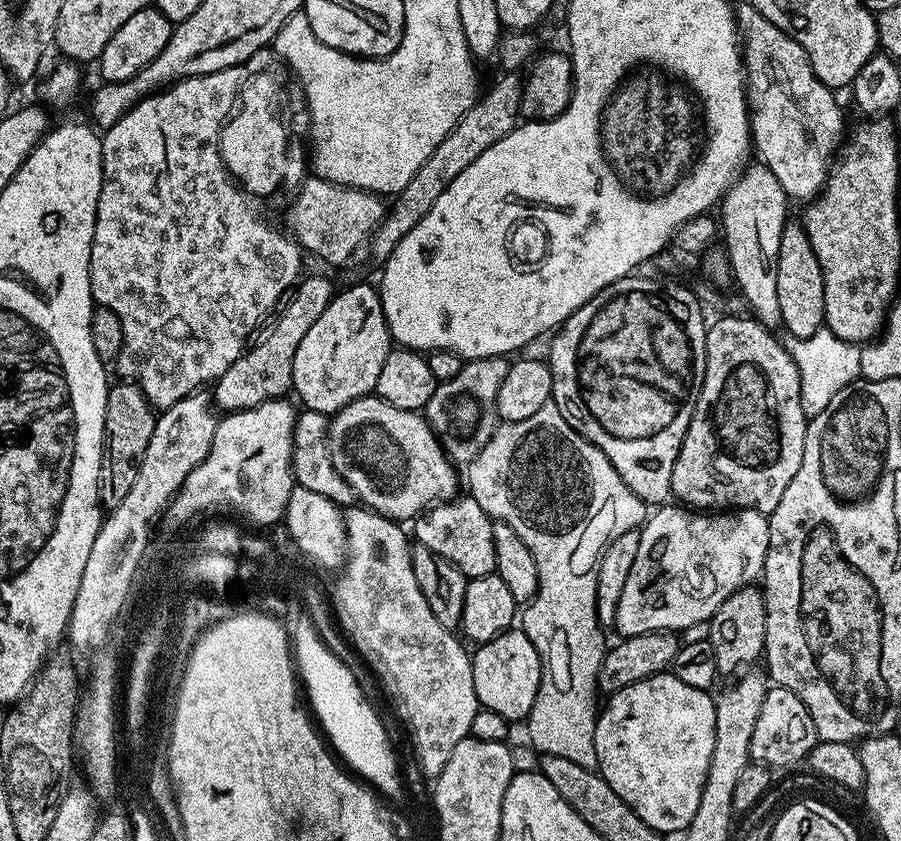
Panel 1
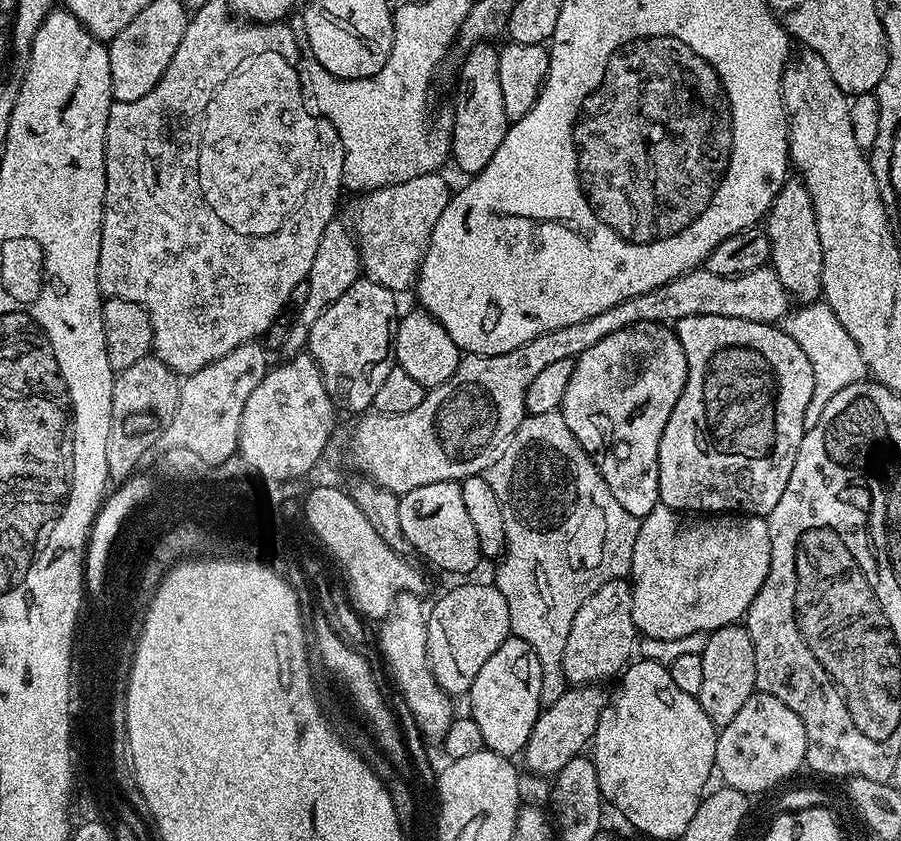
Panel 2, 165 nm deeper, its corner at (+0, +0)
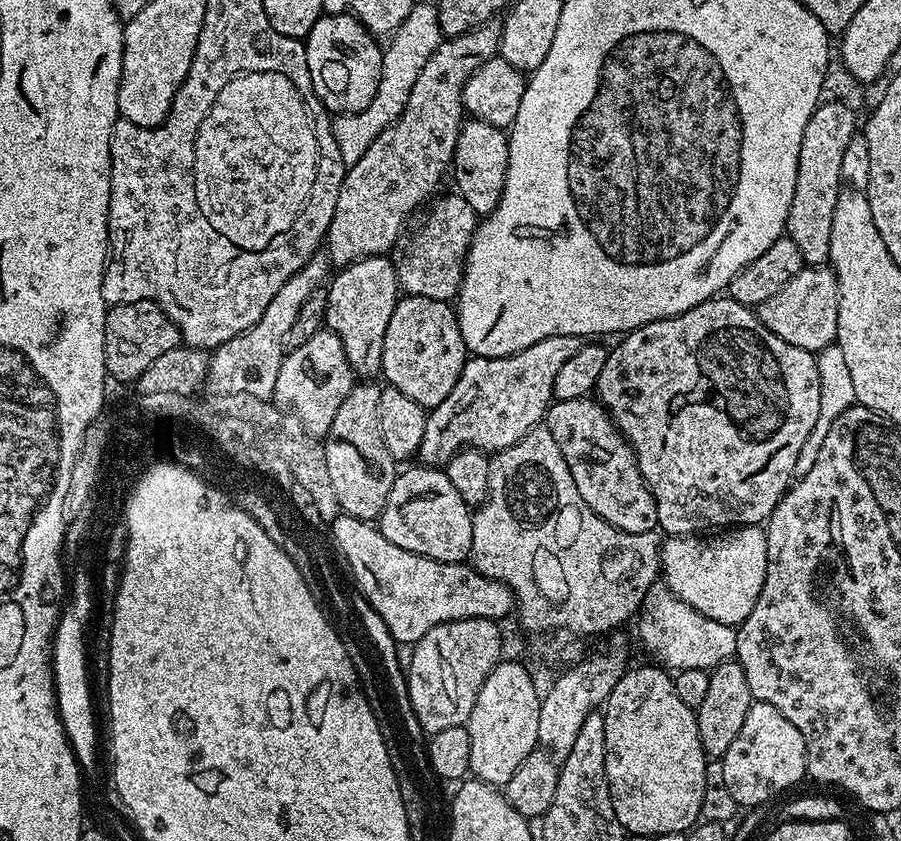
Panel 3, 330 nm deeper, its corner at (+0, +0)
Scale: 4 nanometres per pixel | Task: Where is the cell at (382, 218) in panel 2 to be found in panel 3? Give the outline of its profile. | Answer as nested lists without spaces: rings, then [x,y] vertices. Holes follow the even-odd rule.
[[[459,194],[444,196],[428,212],[428,217],[420,224],[420,229],[412,236],[412,241],[404,248],[400,257],[395,257],[396,280],[401,289],[410,296],[425,296],[435,300],[457,299],[460,278],[464,270],[464,257],[472,235],[476,233],[478,217],[476,211]]]

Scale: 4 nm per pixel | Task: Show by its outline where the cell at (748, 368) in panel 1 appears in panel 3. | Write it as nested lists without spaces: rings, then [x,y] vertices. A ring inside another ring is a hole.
[[[713,298],[677,316],[643,324],[641,328],[635,328],[633,332],[627,333],[621,340],[624,341],[616,349],[613,347],[609,351],[606,366],[602,366],[602,374],[598,374],[594,392],[599,403],[603,404],[605,412],[611,416],[612,423],[619,428],[620,433],[636,453],[642,478],[656,500],[658,510],[656,523],[659,531],[668,536],[690,536],[704,534],[709,530],[728,530],[733,526],[763,525],[772,515],[776,503],[783,498],[793,483],[792,471],[799,451],[802,450],[802,444],[809,437],[810,430],[814,429],[814,422],[819,417],[817,357],[798,346],[790,346],[790,342],[782,342],[778,334],[762,326],[759,315],[749,305],[740,304],[731,298]]]

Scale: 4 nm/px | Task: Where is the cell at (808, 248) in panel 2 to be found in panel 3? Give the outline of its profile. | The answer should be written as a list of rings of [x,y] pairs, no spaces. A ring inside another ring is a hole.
[[[840,100],[821,102],[812,111],[812,117],[806,122],[806,134],[802,134],[802,150],[798,150],[798,178],[794,182],[794,198],[790,202],[786,235],[802,254],[805,265],[820,266],[828,260],[830,254],[830,230],[834,226],[834,210],[842,191],[842,156],[850,140],[857,135],[856,116]]]

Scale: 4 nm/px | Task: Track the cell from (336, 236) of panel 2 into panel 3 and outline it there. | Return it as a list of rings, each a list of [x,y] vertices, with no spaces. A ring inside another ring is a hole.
[[[493,18],[466,34],[441,39],[434,54],[426,58],[400,117],[345,171],[326,237],[329,265],[342,269],[367,256],[391,253],[404,228],[404,216],[410,215],[451,169],[462,123],[464,83],[478,66],[499,53],[501,27],[501,21]]]

